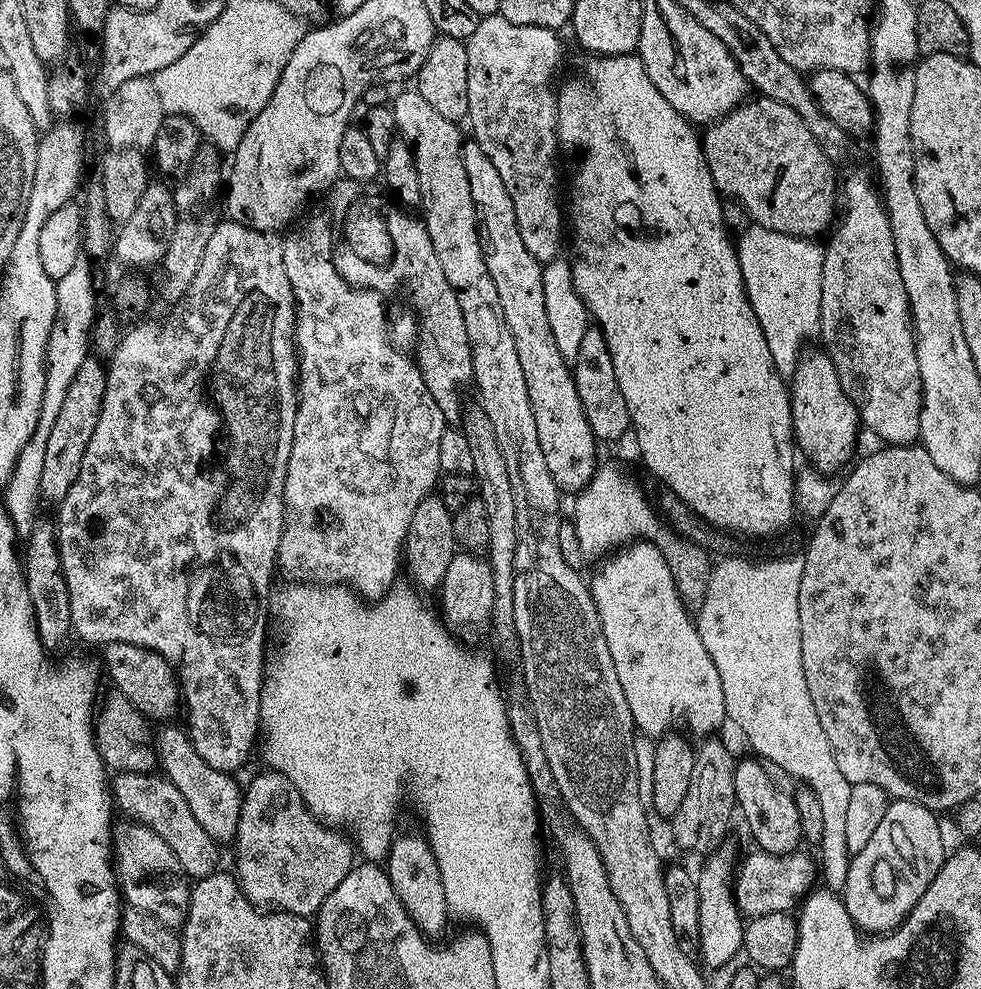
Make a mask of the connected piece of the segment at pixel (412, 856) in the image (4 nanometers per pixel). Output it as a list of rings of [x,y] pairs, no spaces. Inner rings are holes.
[[[404,832],[395,837],[386,857],[386,871],[398,902],[410,914],[418,930],[429,938],[436,938],[450,921],[446,890],[442,886],[442,873],[438,871],[438,862],[427,835],[416,832]]]

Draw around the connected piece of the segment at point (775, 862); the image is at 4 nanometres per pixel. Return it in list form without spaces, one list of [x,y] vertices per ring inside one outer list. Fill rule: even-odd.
[[[752,850],[752,853],[750,853],[741,864],[739,861],[738,867],[734,872],[734,883],[731,885],[730,891],[735,899],[737,908],[740,909],[745,917],[751,918],[754,916],[761,916],[762,914],[788,912],[789,910],[795,909],[797,904],[803,901],[804,897],[807,896],[809,892],[813,891],[815,884],[812,883],[814,883],[815,880],[817,883],[817,861],[815,864],[815,862],[804,853],[804,850],[789,852],[786,856]]]

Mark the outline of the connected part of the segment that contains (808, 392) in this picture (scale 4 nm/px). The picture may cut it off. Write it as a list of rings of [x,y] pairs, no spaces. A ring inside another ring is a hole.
[[[805,351],[790,377],[790,399],[794,444],[813,469],[836,468],[848,455],[853,455],[862,425],[851,396],[840,382],[836,360],[832,361],[824,352]]]

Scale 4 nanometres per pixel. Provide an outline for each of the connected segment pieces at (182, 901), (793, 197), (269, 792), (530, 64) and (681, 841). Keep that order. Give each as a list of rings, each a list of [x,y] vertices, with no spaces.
[[[117,823],[114,828],[114,867],[118,887],[127,907],[137,908],[165,924],[167,928],[179,929],[188,917],[188,900],[192,896],[189,877],[184,875],[174,850],[143,824]]]
[[[760,96],[755,99],[749,99],[747,102],[739,104],[735,110],[726,113],[721,120],[711,125],[705,131],[708,133],[703,133],[704,157],[708,163],[708,169],[712,175],[712,181],[716,187],[716,191],[720,193],[721,197],[727,198],[729,201],[736,201],[737,204],[740,204],[747,212],[748,219],[752,224],[761,224],[764,228],[781,232],[787,236],[820,238],[820,235],[822,235],[821,237],[823,237],[833,227],[834,217],[838,212],[838,176],[836,180],[836,172],[832,169],[835,168],[833,161],[829,160],[826,153],[820,149],[820,143],[814,138],[814,134],[810,134],[806,122],[802,122],[802,118],[798,118],[798,114],[794,114],[794,110],[790,110],[790,106],[782,106],[782,102],[774,102],[765,96]]]
[[[263,770],[243,789],[240,802],[240,821],[236,831],[236,883],[244,892],[244,897],[261,910],[283,910],[295,916],[315,917],[322,902],[338,890],[338,882],[354,866],[354,845],[343,831],[321,824],[308,811],[296,787],[281,772]]]
[[[502,15],[485,16],[480,19],[474,34],[466,41],[468,46],[468,115],[467,123],[472,123],[471,139],[476,141],[478,146],[494,162],[494,170],[502,177],[502,183],[506,185],[506,194],[510,194],[510,202],[514,202],[514,218],[518,234],[522,234],[522,246],[539,262],[555,260],[561,255],[560,252],[560,231],[565,231],[566,224],[560,221],[560,188],[556,185],[556,156],[558,157],[558,145],[556,142],[556,97],[558,95],[556,67],[560,64],[560,40],[557,29],[543,28],[542,26],[518,26],[510,22]]]
[[[708,738],[701,748],[695,749],[694,770],[690,773],[690,786],[686,789],[686,798],[682,798],[682,806],[678,806],[676,815],[671,817],[672,836],[680,848],[688,852],[704,852],[711,854],[721,847],[728,823],[732,820],[732,812],[737,811],[734,794],[734,770],[737,757],[720,740]]]

